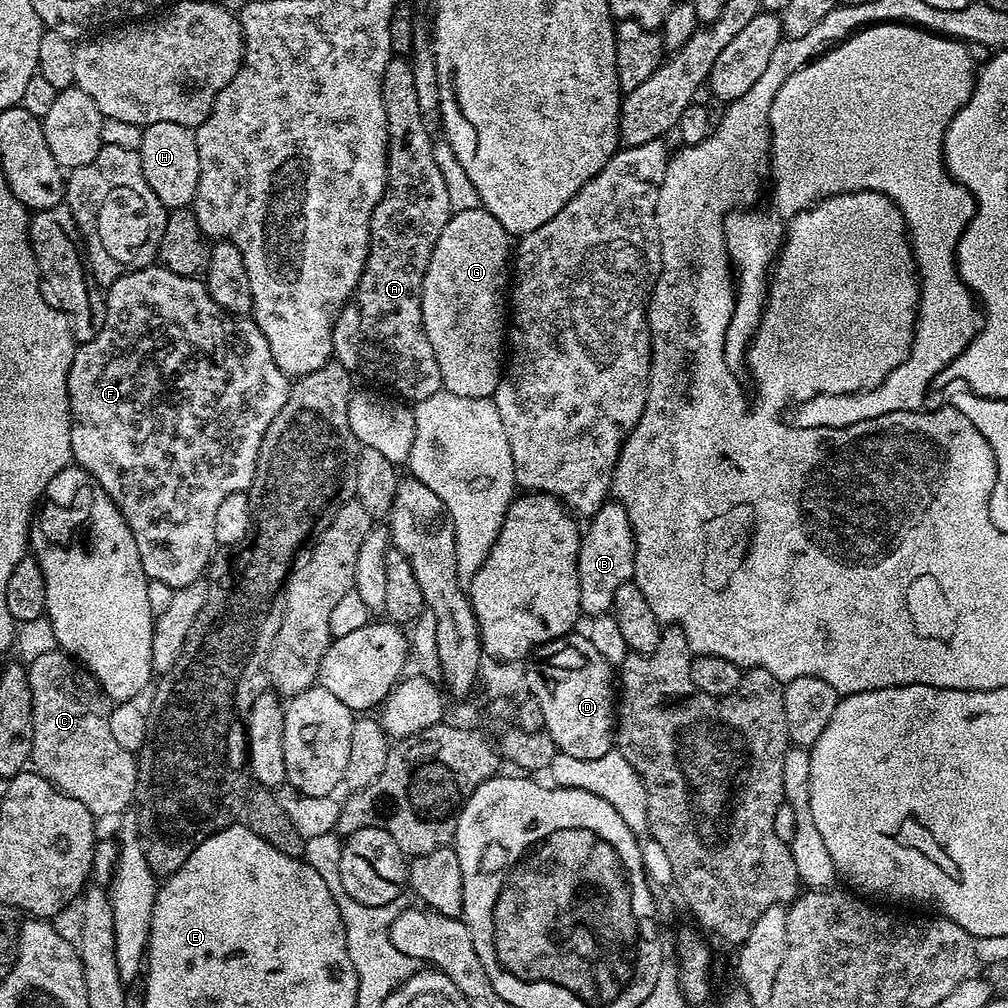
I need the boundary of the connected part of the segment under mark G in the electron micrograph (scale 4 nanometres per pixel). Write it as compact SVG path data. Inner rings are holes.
M483 206L474 210L453 212L446 222L442 234L438 234L438 242L430 254L430 266L426 266L426 278L422 282L420 309L422 322L426 330L426 338L430 338L430 346L434 346L434 358L438 358L438 370L442 370L442 388L445 392L453 392L462 398L492 398L506 367L506 293L510 288L510 237L508 231L488 213Z

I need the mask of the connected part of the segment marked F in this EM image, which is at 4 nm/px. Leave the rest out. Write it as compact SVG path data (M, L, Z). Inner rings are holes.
M149 266L142 270L128 272L112 284L107 285L108 297L104 300L102 319L91 340L83 341L77 347L72 365L68 371L68 409L72 415L70 430L70 446L72 458L77 468L84 468L110 494L110 498L118 506L122 518L130 526L134 534L134 542L138 542L138 554L142 558L142 570L149 580L166 582L171 588L185 588L197 583L207 573L208 565L217 551L214 538L214 514L218 511L218 502L230 494L247 492L252 487L254 470L258 462L258 454L262 446L262 438L274 422L278 410L286 406L290 378L274 362L274 354L270 354L270 342L266 342L266 334L251 318L237 318L224 312L214 298L210 298L208 289L200 278L174 274L163 266Z

